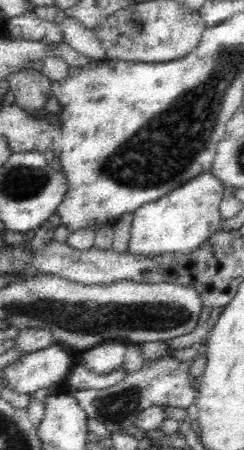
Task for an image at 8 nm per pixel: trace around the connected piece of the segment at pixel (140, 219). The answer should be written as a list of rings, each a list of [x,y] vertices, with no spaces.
[[[209,170],[194,176],[179,188],[169,191],[151,203],[145,203],[134,212],[131,224],[127,253],[132,256],[161,256],[161,253],[173,255],[185,254],[201,246],[214,232],[222,226],[223,218],[219,212],[219,204],[224,197],[226,186]]]

